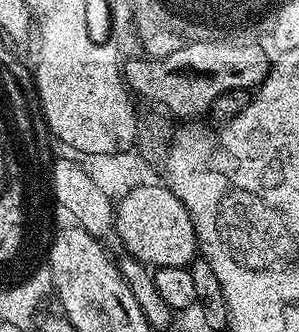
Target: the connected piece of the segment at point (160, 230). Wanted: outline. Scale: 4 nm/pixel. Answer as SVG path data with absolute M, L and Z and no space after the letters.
M151 181L143 187L130 189L126 194L119 196L118 202L115 204L115 213L115 238L120 238L120 243L124 246L123 250L127 254L133 255L138 262L147 264L152 269L168 266L187 268L192 260L197 258L196 227L192 224L192 218L186 205L182 205L182 201L178 201L178 197L174 197L174 193L169 187Z

